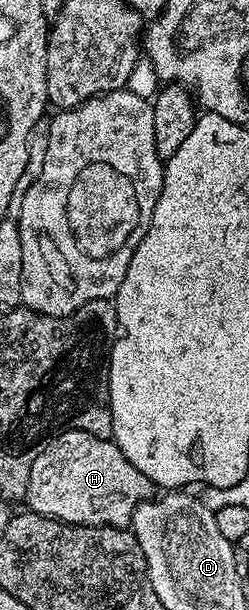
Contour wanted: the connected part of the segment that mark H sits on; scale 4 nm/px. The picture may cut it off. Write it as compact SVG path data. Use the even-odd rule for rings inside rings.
M65 430L56 435L46 445L45 451L31 464L29 483L25 489L24 501L29 502L28 509L35 514L48 518L58 518L60 522L71 522L75 526L119 526L128 527L133 513L140 502L155 494L155 487L139 468L135 468L123 456L117 443L108 438L97 438L87 432Z

